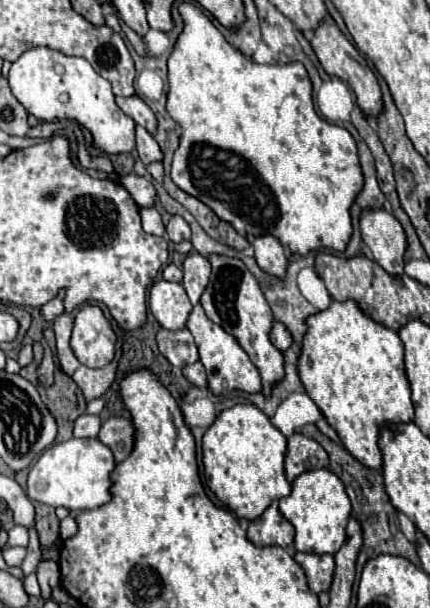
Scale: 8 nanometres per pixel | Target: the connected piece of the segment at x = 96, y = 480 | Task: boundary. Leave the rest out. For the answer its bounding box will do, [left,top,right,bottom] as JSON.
[27,439,115,511]

